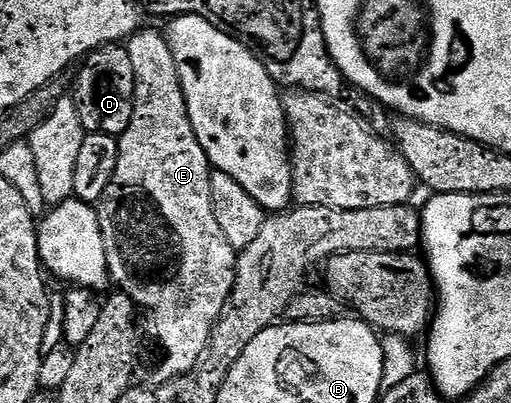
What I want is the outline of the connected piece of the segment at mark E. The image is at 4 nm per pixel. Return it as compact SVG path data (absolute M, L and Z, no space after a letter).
M148 26L141 27L135 35L129 36L126 47L130 54L130 63L134 66L134 78L136 79L136 105L134 106L134 118L130 126L118 137L120 149L118 150L118 170L114 170L114 178L110 186L106 186L106 194L102 194L98 205L100 214L100 225L106 242L106 262L110 280L119 291L124 292L136 303L137 309L148 311L152 319L152 336L160 343L164 351L164 361L160 364L161 381L173 380L175 376L184 376L193 371L204 359L208 350L208 343L211 342L216 324L219 323L228 306L228 300L232 296L232 287L236 281L236 257L238 250L226 242L226 234L222 234L222 226L218 226L218 218L214 218L214 202L210 198L210 178L213 174L213 167L208 162L206 150L202 150L202 142L198 142L198 134L194 134L194 126L190 122L188 113L188 100L184 97L182 82L178 74L178 62L168 44L167 35L163 31L155 32Z

